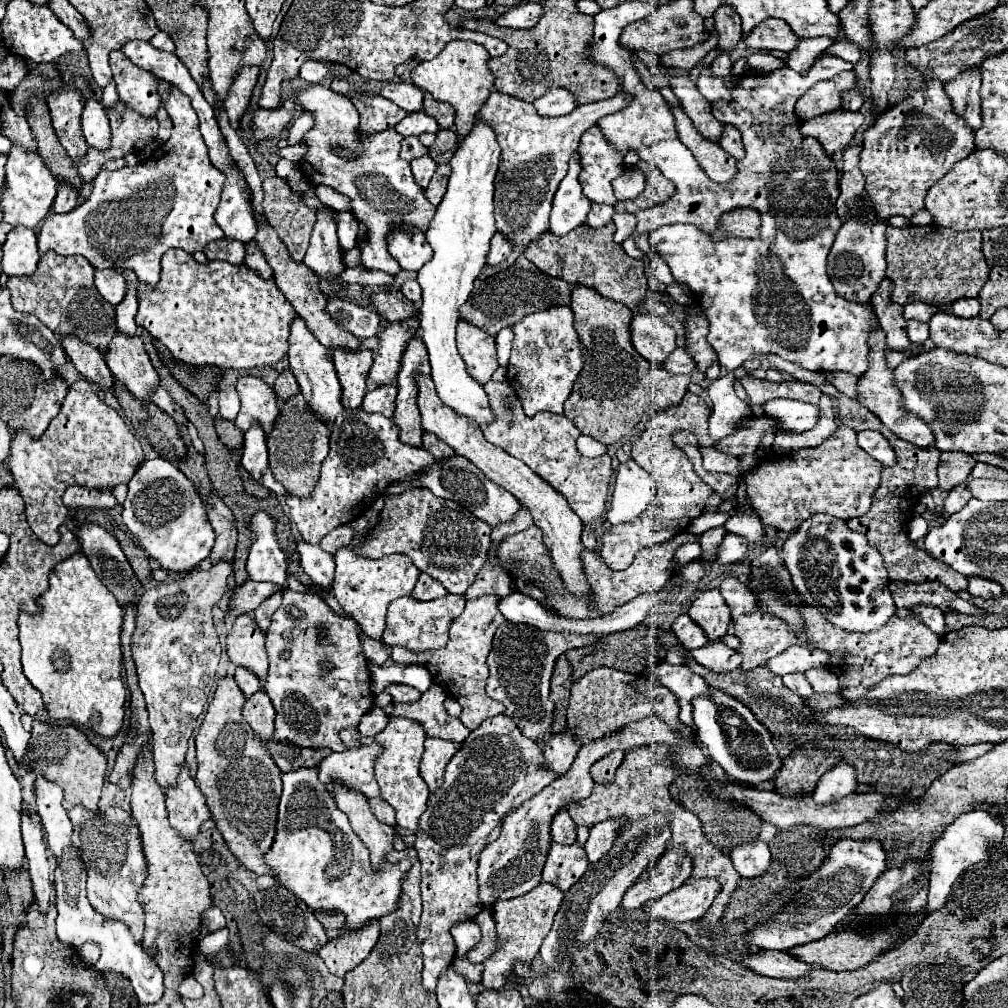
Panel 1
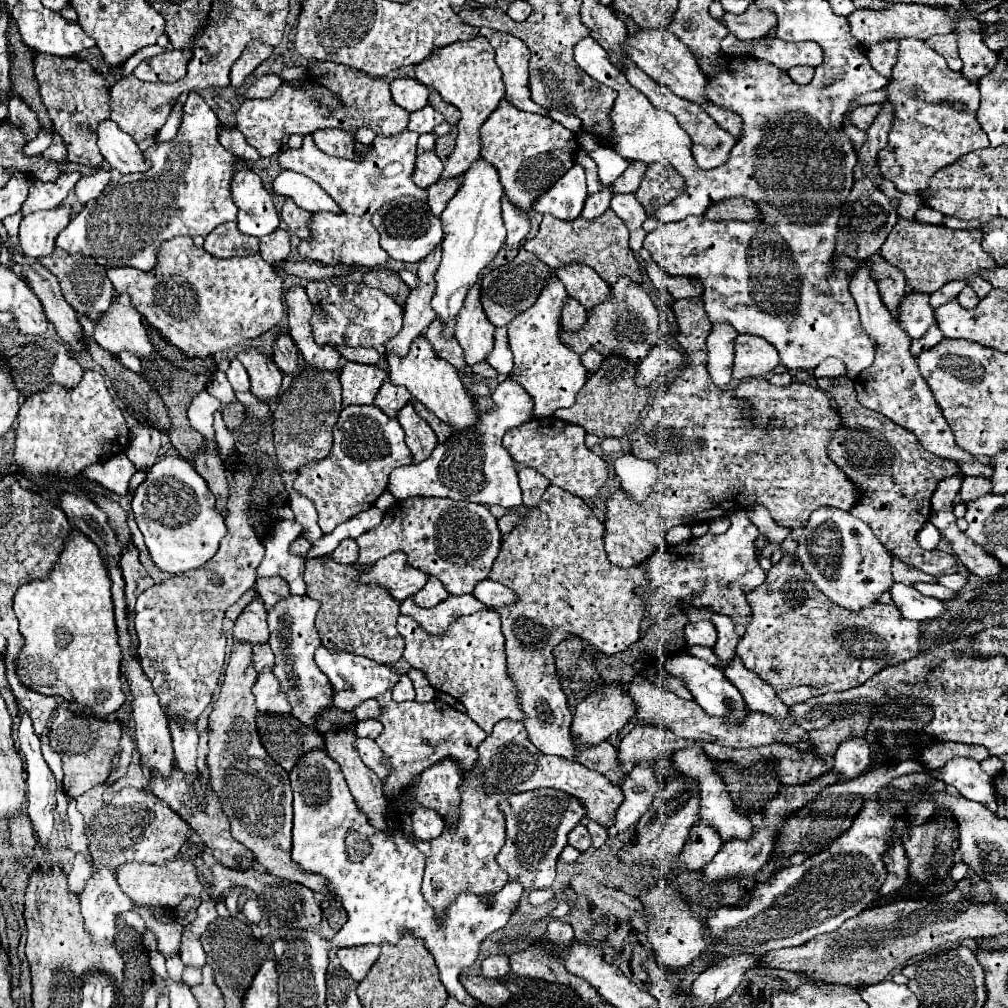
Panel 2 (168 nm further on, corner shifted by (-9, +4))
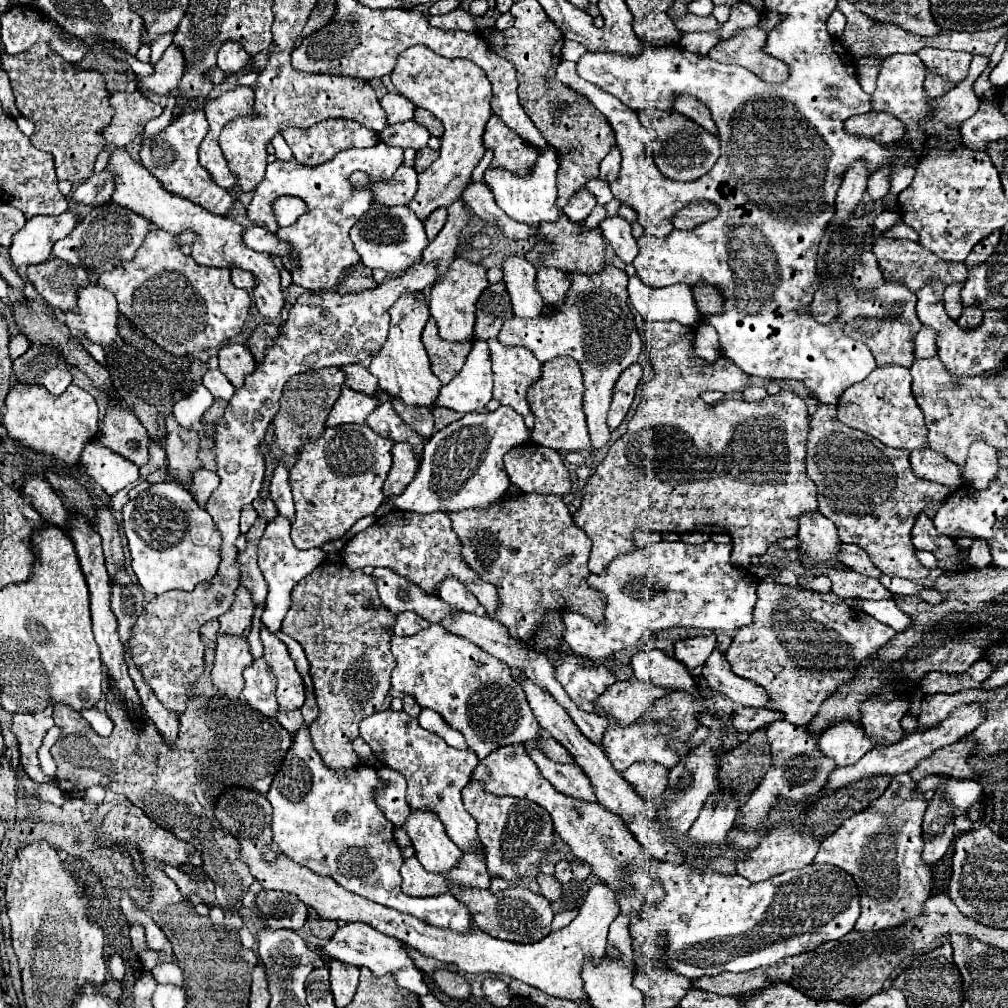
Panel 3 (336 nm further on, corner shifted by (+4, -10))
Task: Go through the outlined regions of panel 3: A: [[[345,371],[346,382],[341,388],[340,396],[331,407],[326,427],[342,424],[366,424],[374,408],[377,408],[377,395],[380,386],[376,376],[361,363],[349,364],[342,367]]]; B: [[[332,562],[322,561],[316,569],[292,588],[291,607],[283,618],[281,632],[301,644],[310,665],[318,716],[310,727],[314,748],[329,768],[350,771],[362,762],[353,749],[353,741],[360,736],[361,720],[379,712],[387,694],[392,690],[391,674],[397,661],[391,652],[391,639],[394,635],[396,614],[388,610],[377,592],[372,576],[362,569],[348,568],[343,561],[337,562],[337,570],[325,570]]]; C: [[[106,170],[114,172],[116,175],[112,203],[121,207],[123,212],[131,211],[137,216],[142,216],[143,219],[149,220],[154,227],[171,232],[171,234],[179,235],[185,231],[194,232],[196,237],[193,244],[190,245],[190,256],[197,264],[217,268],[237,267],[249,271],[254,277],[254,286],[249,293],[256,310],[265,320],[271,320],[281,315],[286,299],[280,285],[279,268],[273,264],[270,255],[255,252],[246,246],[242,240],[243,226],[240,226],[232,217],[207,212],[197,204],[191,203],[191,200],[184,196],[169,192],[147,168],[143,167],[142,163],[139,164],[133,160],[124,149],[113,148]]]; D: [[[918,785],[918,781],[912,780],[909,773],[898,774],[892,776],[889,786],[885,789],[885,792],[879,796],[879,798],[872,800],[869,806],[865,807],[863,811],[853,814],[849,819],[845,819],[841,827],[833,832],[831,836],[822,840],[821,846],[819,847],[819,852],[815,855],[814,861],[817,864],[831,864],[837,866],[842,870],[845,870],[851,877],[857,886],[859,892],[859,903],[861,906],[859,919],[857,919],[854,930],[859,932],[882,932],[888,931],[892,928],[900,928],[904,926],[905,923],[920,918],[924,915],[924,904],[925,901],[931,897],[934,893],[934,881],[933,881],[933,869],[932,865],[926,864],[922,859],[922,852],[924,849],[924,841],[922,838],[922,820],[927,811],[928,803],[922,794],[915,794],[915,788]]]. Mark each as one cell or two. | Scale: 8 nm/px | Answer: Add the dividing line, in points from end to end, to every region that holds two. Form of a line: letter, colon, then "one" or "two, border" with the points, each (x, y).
A: two, border (345, 385), (360, 391), (375, 397)
B: one
C: one
D: one

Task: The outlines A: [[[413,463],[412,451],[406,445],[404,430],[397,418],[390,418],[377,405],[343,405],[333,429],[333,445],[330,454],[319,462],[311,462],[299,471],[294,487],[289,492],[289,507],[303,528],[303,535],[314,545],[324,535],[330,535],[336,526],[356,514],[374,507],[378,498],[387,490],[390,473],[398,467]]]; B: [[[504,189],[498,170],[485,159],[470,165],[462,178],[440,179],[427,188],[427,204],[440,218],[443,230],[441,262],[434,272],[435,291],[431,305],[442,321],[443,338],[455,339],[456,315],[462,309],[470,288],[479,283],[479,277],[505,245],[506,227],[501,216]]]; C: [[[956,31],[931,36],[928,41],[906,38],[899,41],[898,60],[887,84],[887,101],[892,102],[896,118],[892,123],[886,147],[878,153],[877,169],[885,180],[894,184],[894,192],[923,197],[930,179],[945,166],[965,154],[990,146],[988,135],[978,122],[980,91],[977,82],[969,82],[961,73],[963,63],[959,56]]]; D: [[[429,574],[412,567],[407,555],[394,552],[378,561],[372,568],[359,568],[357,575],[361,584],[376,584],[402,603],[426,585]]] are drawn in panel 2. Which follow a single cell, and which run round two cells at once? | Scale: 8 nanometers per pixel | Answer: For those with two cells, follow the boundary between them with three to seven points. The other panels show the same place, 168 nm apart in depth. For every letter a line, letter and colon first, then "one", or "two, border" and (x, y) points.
A: two, border (292, 489), (308, 498), (313, 504), (317, 525), (324, 534)
B: two, border (462, 178), (459, 187), (438, 216)
C: two, border (927, 41), (926, 43), (952, 69), (960, 71)
D: one

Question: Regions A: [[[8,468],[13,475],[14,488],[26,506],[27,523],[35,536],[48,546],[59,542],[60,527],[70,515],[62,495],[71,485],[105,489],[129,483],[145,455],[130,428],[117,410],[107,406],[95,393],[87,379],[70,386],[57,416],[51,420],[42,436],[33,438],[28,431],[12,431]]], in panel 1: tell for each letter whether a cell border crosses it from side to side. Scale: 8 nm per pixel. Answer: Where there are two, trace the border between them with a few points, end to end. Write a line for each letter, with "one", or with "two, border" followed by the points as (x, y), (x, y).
A: one

